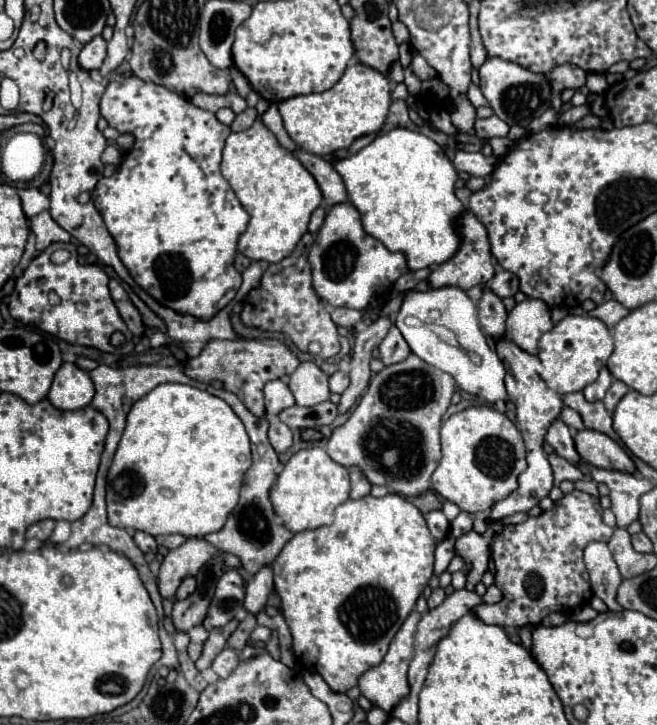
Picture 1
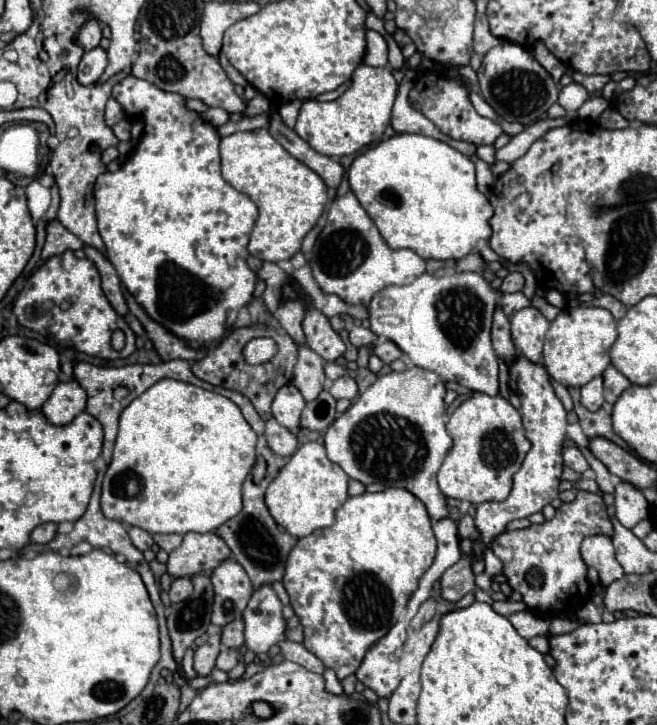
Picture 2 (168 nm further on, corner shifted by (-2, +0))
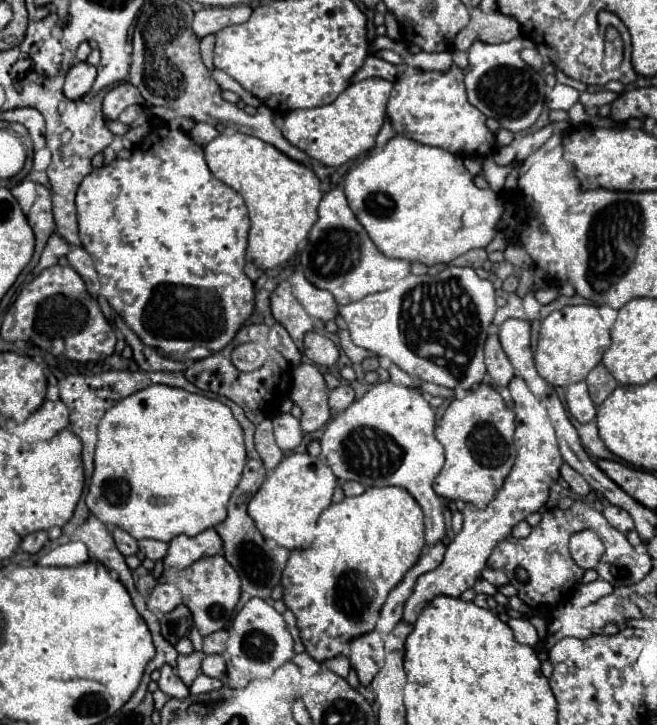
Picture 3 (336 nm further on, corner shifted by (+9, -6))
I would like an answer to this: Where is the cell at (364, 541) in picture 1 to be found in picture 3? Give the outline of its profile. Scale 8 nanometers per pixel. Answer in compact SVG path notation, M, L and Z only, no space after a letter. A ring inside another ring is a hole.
M398 486L368 488L364 494L344 498L340 504L330 504L318 518L318 536L308 548L296 548L282 572L282 602L296 614L300 636L306 654L316 662L324 662L342 652L348 638L374 630L378 612L388 592L404 578L422 554L424 514L408 490Z

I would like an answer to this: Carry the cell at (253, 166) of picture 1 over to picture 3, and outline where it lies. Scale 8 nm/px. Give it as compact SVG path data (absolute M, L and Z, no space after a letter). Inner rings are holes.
M220 134L204 146L210 172L234 188L246 202L250 214L250 232L246 260L254 262L260 270L278 268L288 262L298 244L308 236L312 224L318 220L316 210L322 200L320 180L312 168L288 158L274 146L248 134Z

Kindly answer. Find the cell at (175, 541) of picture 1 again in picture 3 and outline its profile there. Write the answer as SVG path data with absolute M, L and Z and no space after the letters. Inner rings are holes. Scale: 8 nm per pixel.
M140 540L140 550L150 558L150 560L162 560L168 552L168 544L160 542L160 540Z

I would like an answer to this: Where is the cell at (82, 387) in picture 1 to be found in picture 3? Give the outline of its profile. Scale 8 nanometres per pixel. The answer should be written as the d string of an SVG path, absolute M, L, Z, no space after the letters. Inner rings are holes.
M44 400L44 404L28 416L28 420L16 426L16 434L24 442L40 442L50 440L54 434L64 430L70 424L68 408L62 400Z

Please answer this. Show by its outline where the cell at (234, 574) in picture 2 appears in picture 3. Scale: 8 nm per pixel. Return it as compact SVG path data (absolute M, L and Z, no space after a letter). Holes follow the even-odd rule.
M222 554L200 558L190 568L174 572L172 582L182 592L184 604L190 608L194 624L202 632L202 636L208 636L220 628L228 628L234 616L234 608L240 600L240 578Z

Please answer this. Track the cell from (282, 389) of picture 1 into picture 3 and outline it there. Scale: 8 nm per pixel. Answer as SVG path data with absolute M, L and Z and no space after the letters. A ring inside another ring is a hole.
M276 414L272 418L274 424L274 436L276 436L276 444L288 452L294 450L300 442L302 442L302 428L300 428L300 420L294 418L292 414Z

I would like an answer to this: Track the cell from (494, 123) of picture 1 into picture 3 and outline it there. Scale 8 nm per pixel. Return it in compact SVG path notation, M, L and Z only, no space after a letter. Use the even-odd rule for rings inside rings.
M452 66L448 72L432 70L400 76L388 100L388 118L398 134L454 154L488 156L488 148L494 146L494 134L486 128L486 116L466 100L464 70L458 66Z

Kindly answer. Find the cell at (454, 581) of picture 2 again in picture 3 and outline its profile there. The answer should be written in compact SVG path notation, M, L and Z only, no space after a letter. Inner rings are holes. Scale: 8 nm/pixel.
M516 376L508 384L508 390L512 394L514 410L516 410L516 432L514 432L516 462L514 462L510 474L506 476L504 486L498 490L496 498L484 510L478 510L472 504L468 504L462 510L464 526L456 534L456 538L450 542L450 546L446 548L442 564L438 568L430 570L430 572L422 574L416 580L412 596L408 598L406 608L404 608L404 620L408 624L416 622L416 616L422 612L424 606L430 604L432 598L436 598L440 594L456 598L464 590L472 588L474 582L478 580L480 572L484 570L492 548L512 532L514 524L526 520L528 514L538 512L548 502L550 486L560 476L558 470L562 466L562 456L560 456L560 450L558 450L558 440L556 440L556 434L554 434L554 426L552 426L552 422L546 414L544 404L530 392L530 388L524 384L524 380L520 376Z

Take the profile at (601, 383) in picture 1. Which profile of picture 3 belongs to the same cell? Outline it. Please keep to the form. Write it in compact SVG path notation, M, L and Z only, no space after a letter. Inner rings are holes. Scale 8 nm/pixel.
M576 382L566 388L566 404L578 422L592 422L596 418L596 404L588 394L586 382Z

